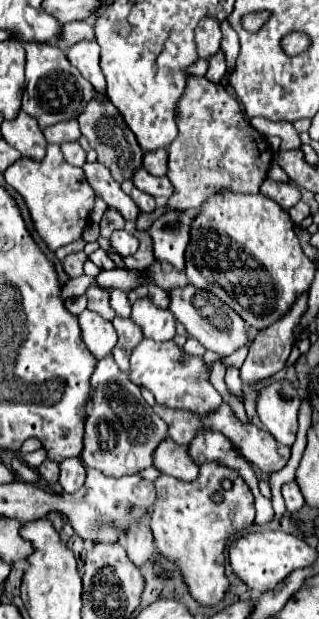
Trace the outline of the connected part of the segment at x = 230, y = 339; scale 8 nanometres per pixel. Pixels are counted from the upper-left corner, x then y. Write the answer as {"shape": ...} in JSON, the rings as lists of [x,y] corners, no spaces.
{"shape":[[[188,283],[184,287],[168,289],[168,295],[170,295],[168,309],[186,327],[190,337],[198,339],[206,349],[210,349],[218,355],[232,355],[240,345],[250,343],[248,335],[246,335],[246,323],[240,319],[240,315],[236,311],[226,307],[226,303],[222,303],[214,293],[198,289]]]}

